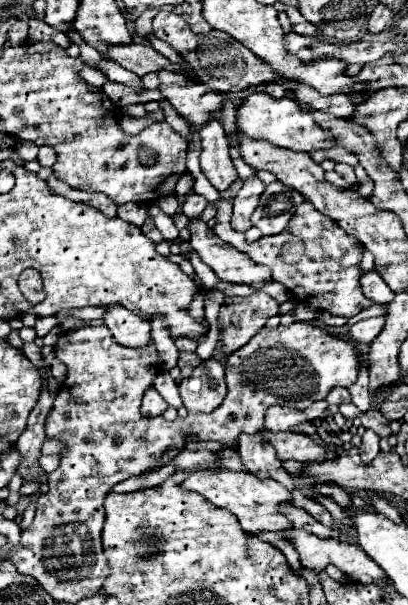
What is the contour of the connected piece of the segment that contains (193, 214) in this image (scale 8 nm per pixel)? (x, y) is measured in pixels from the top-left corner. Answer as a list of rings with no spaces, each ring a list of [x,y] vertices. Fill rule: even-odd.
[[[191,193],[191,195],[185,197],[181,211],[189,218],[196,218],[201,215],[207,204],[208,201],[204,197],[197,195],[197,193]]]

